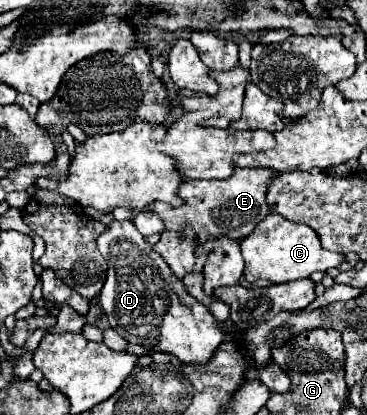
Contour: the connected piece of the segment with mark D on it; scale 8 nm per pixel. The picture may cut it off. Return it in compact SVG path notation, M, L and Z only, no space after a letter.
M115 220L109 224L107 232L97 238L97 248L107 260L107 280L103 284L103 290L99 294L99 304L103 312L107 314L109 326L121 334L127 342L139 344L147 350L159 350L169 352L177 356L181 362L199 362L205 364L213 356L215 348L223 342L225 334L219 328L215 316L209 312L207 306L193 300L189 292L185 292L183 282L171 272L171 268L165 264L165 260L151 250L151 244L141 236L141 232L135 228L131 220Z

